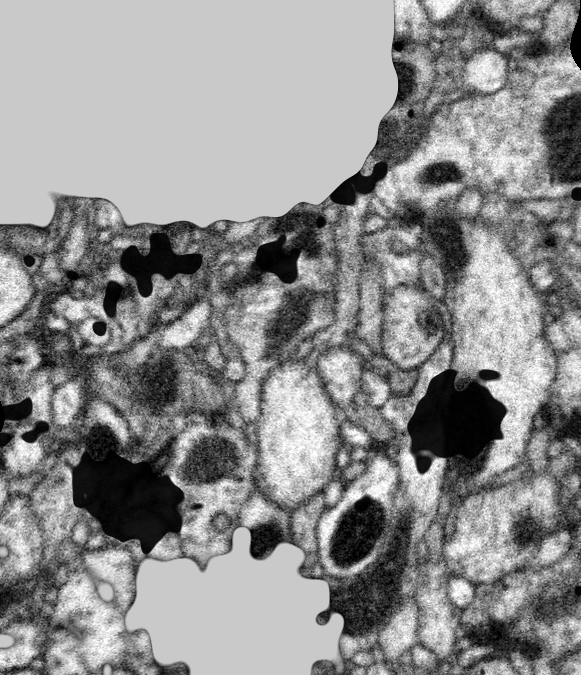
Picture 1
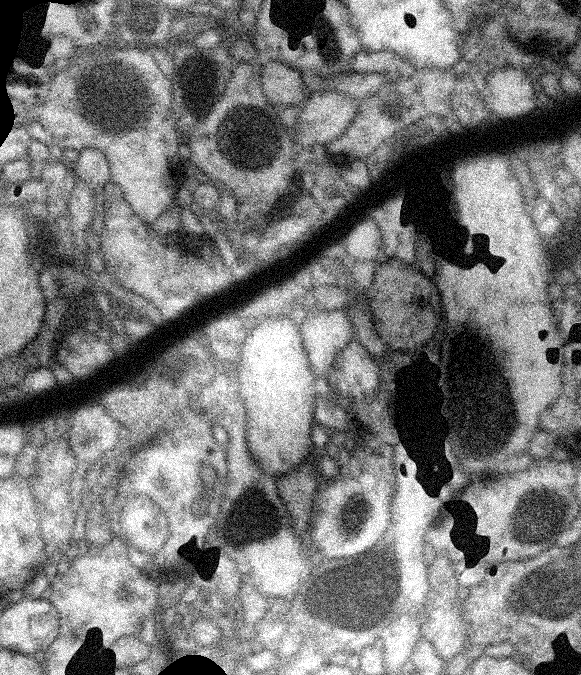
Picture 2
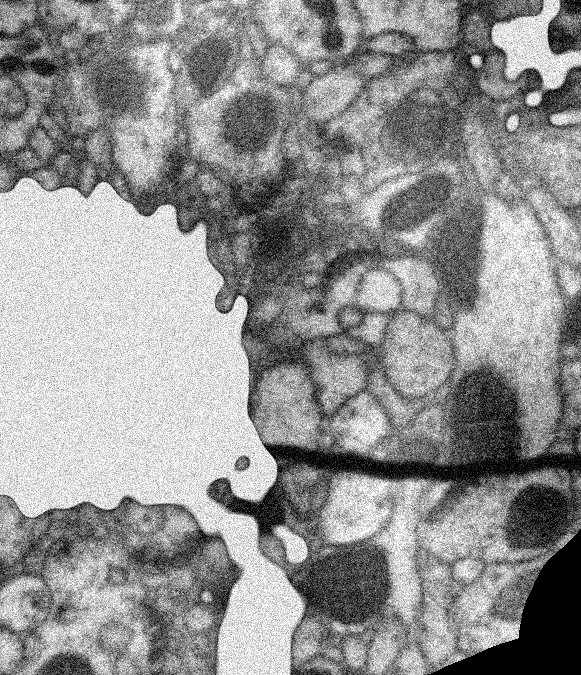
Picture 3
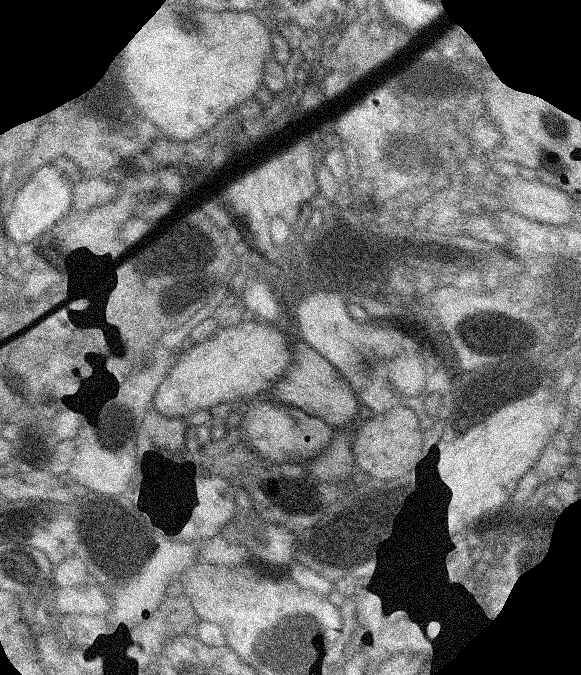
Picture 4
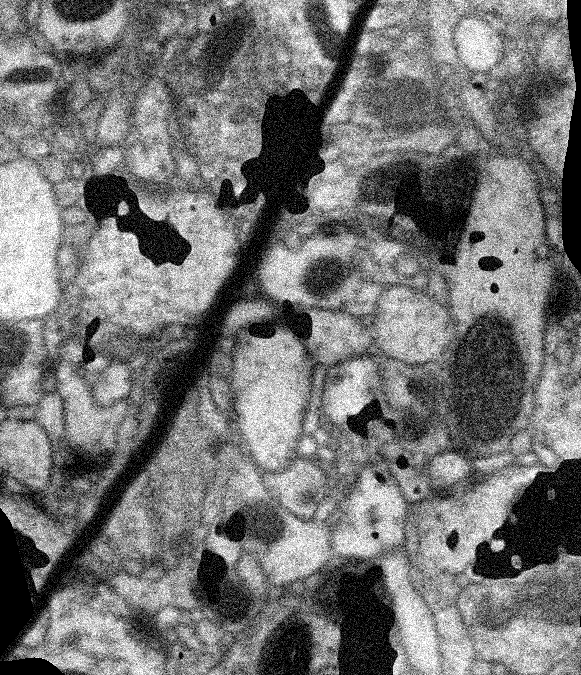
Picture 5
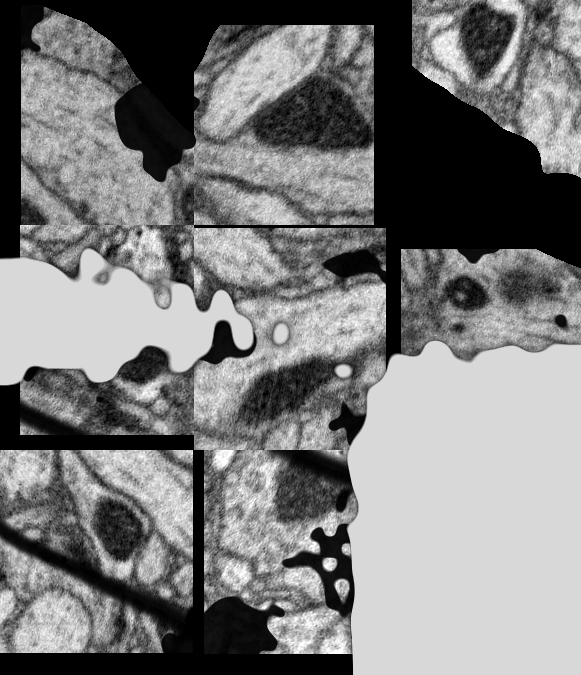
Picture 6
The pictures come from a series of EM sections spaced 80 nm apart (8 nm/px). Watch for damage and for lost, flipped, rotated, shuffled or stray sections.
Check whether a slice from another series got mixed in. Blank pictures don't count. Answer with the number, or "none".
6

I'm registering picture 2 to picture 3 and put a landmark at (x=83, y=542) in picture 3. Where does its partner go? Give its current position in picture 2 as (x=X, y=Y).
(x=88, y=562)

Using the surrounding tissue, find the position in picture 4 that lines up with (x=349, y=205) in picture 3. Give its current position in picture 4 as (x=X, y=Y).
(x=450, y=288)

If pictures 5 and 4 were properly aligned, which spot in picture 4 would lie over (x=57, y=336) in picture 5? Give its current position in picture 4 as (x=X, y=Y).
(x=166, y=160)

